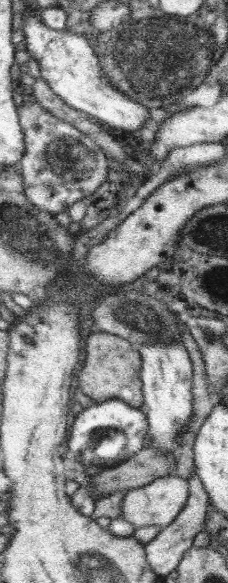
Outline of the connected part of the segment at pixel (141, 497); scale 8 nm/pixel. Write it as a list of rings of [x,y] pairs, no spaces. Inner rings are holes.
[[[176,474],[158,477],[150,484],[129,489],[124,495],[121,504],[121,517],[130,521],[135,528],[142,526],[168,526],[177,514],[180,514],[189,495],[189,484],[186,479]]]

